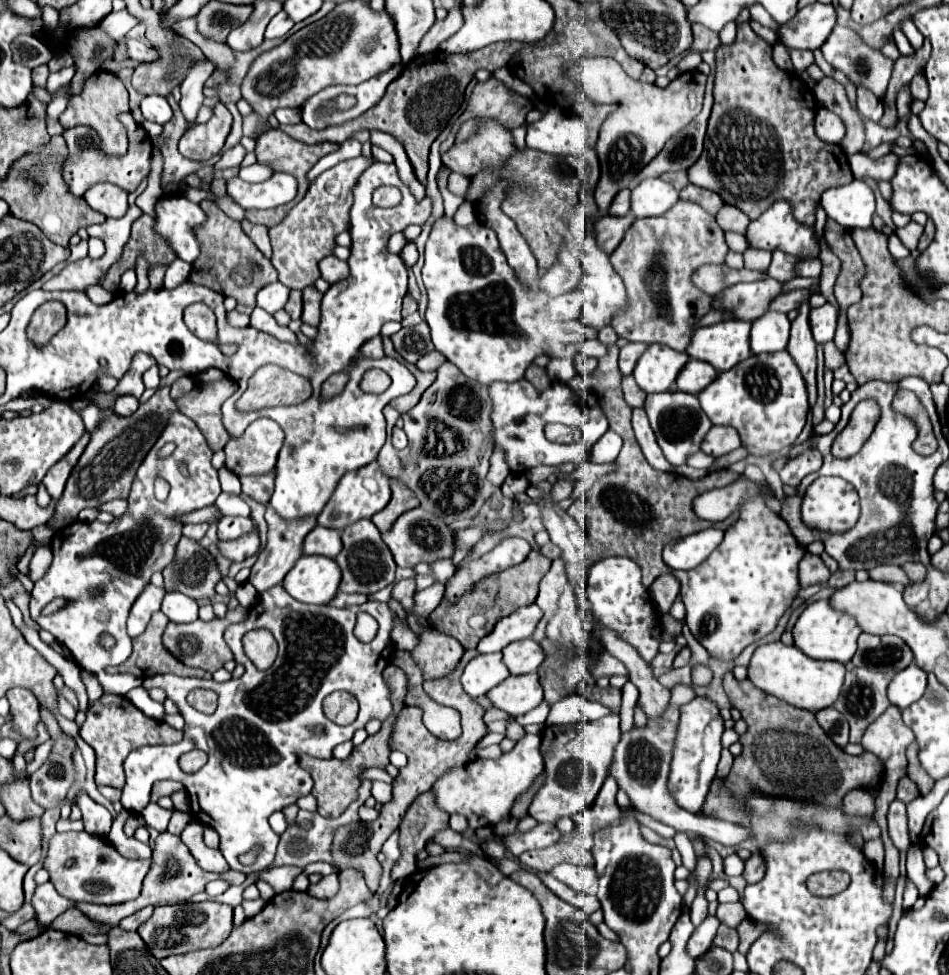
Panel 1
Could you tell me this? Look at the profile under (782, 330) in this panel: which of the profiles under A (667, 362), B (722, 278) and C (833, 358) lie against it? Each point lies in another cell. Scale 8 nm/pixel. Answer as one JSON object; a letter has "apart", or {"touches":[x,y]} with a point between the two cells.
{"A":"apart","B":"apart","C":"apart"}

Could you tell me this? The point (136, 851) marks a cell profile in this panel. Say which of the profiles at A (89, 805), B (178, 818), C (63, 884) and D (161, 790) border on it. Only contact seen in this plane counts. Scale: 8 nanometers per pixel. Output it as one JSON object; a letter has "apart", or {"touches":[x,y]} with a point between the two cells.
{"A":{"touches":[110,828]},"B":"apart","C":{"touches":[122,854]},"D":"apart"}

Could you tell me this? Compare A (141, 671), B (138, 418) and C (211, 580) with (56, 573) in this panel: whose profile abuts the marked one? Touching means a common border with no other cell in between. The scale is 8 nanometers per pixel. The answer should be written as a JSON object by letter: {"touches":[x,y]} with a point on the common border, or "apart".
{"A":{"touches":[124,661]},"B":{"touches":[148,452]},"C":{"touches":[175,554]}}

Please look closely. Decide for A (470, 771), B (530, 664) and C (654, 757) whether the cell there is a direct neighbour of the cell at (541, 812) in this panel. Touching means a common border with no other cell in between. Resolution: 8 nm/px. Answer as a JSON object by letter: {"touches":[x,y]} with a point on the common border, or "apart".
{"A":{"touches":[541,754]},"B":"apart","C":{"touches":[614,753]}}

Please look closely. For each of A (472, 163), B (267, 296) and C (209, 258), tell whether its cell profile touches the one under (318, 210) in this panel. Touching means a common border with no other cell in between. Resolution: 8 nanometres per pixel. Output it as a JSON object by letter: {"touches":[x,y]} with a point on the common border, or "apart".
{"A":"apart","B":{"touches":[284,284]},"C":{"touches":[274,268]}}

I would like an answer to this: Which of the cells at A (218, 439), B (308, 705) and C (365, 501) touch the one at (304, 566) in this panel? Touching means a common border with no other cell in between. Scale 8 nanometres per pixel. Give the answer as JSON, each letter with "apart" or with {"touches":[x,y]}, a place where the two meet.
{"A":"apart","B":{"touches":[301,600]},"C":"apart"}

